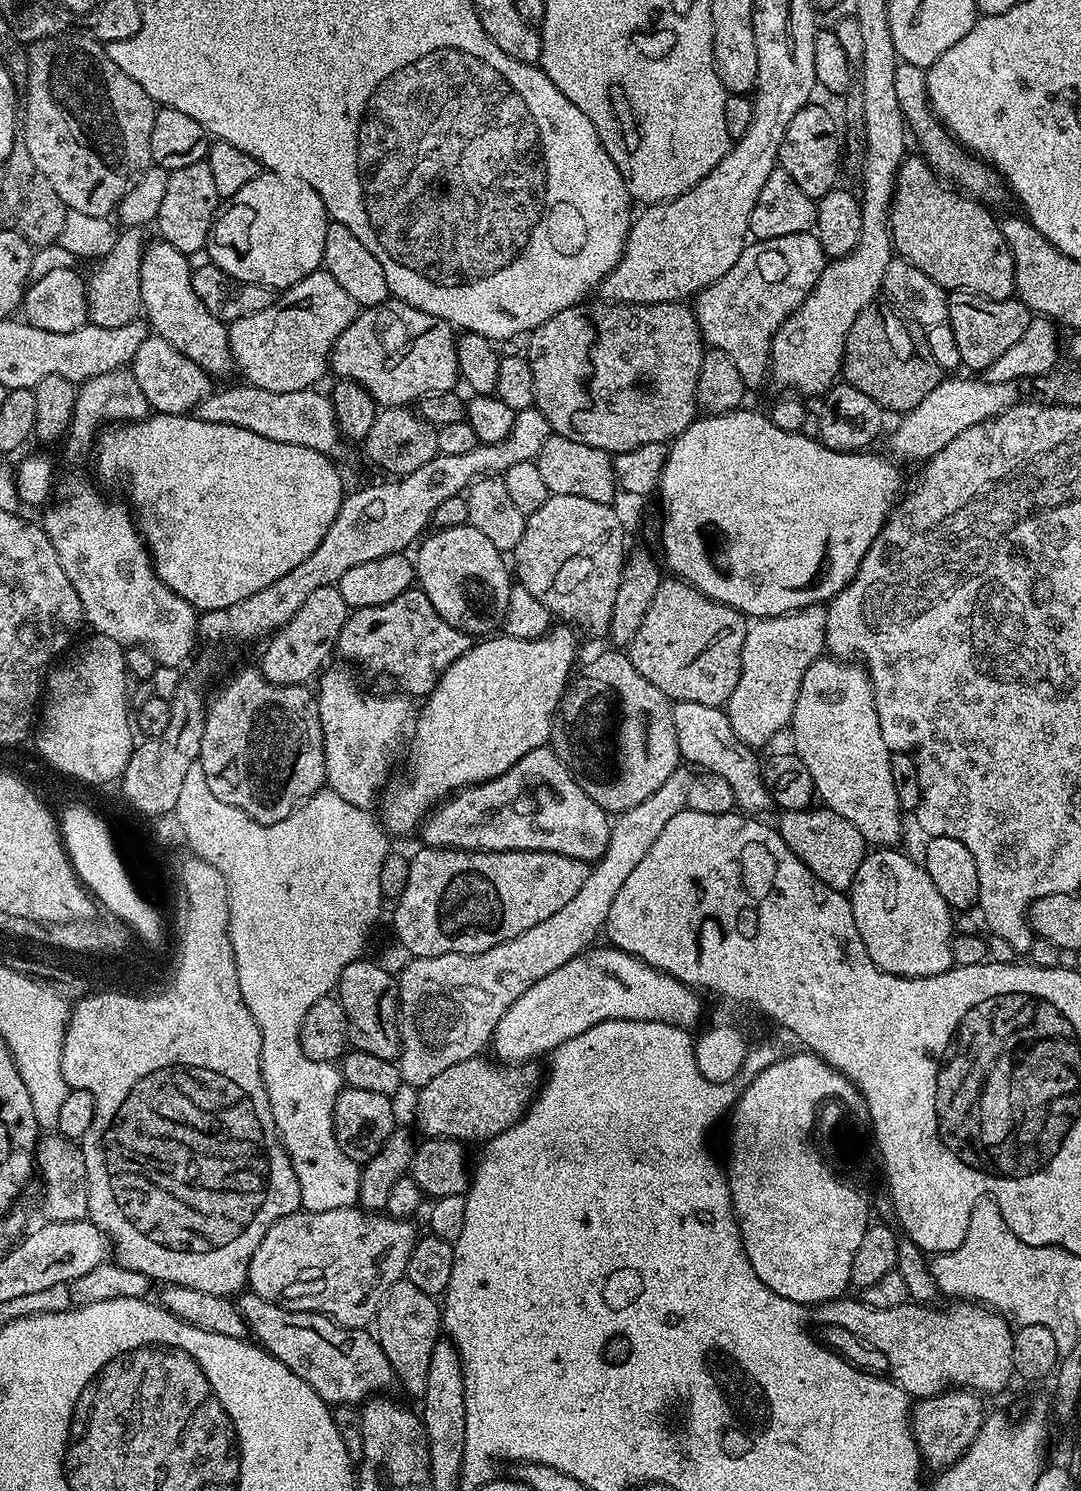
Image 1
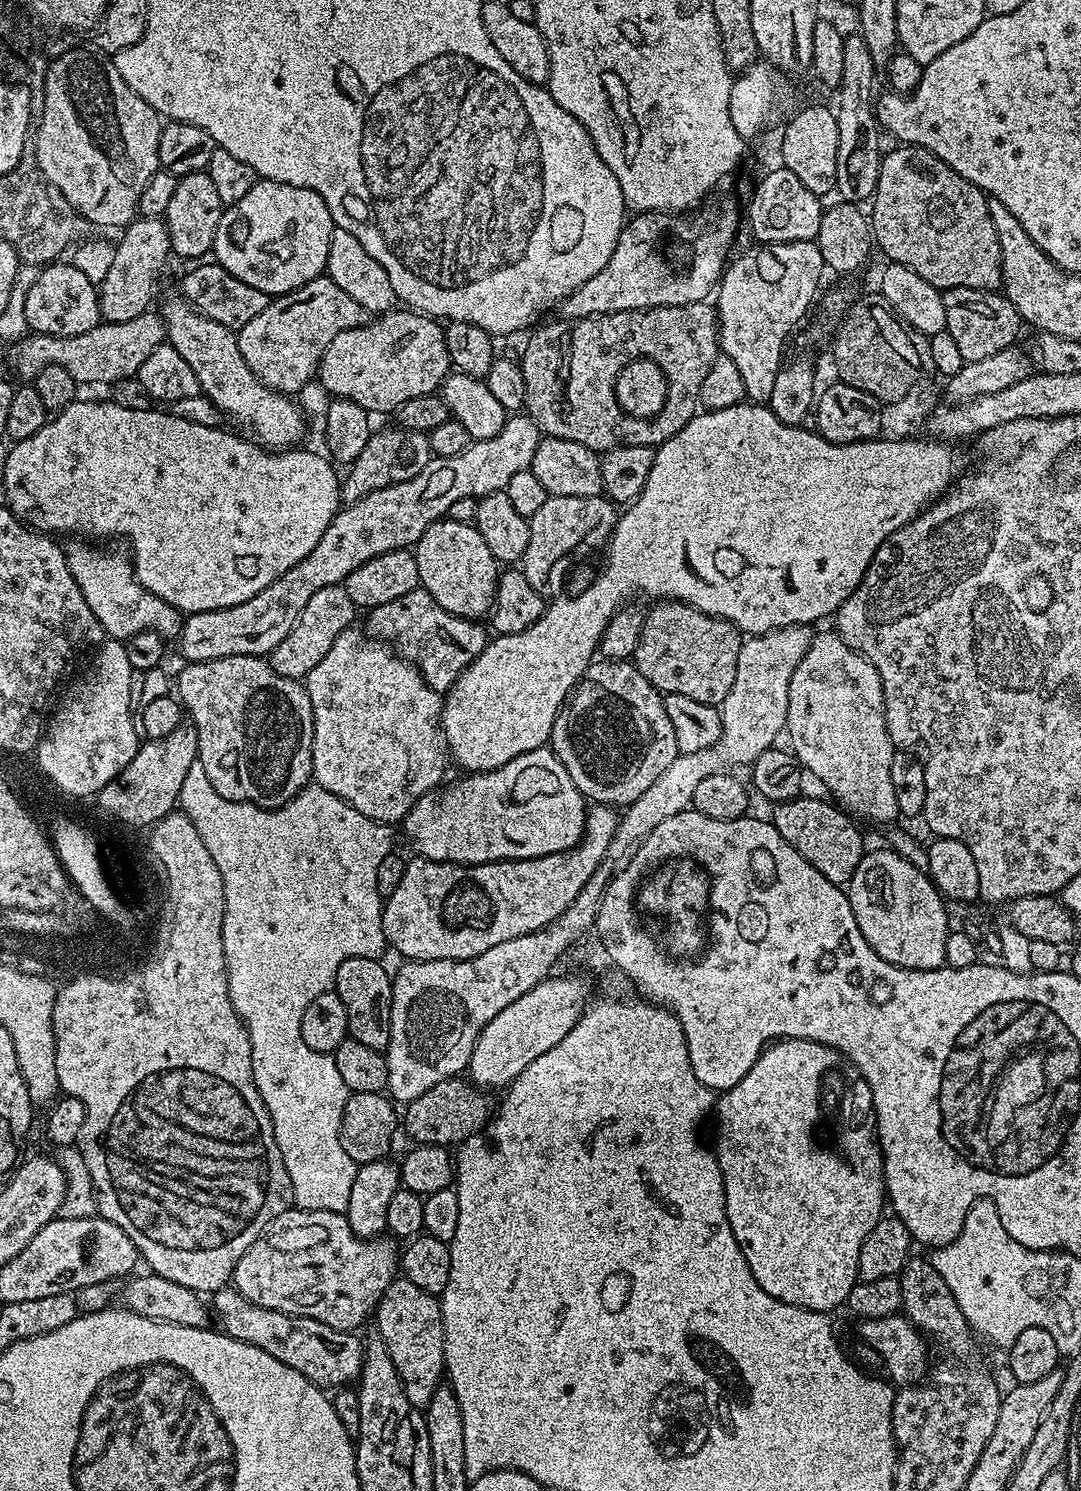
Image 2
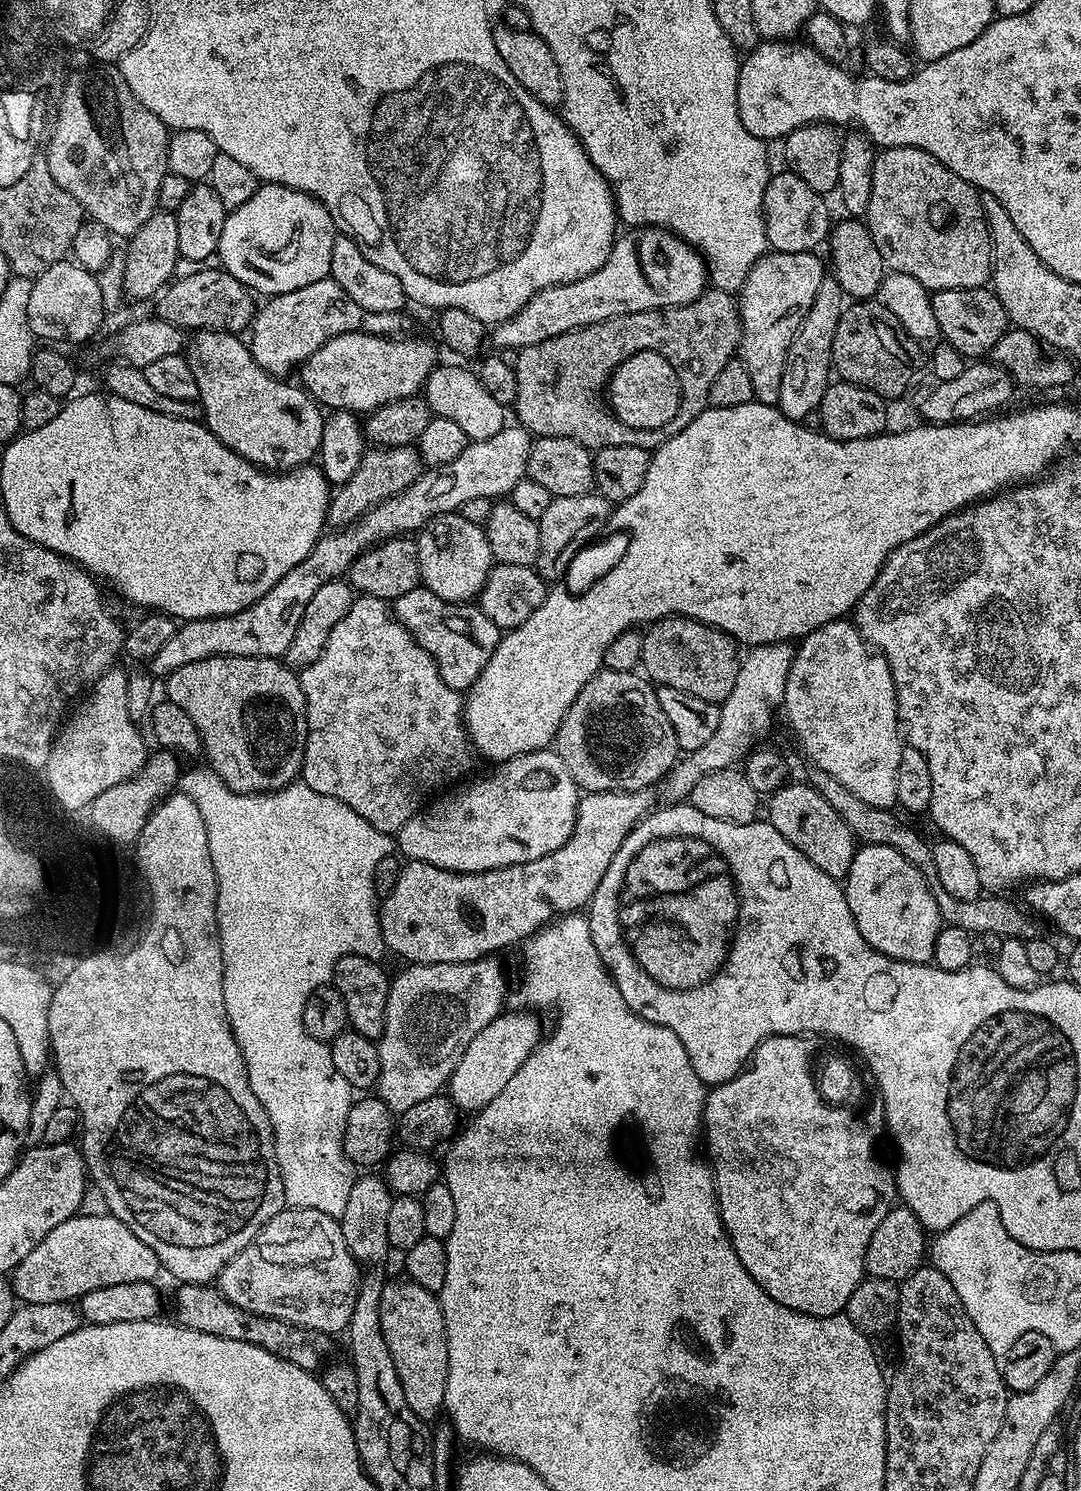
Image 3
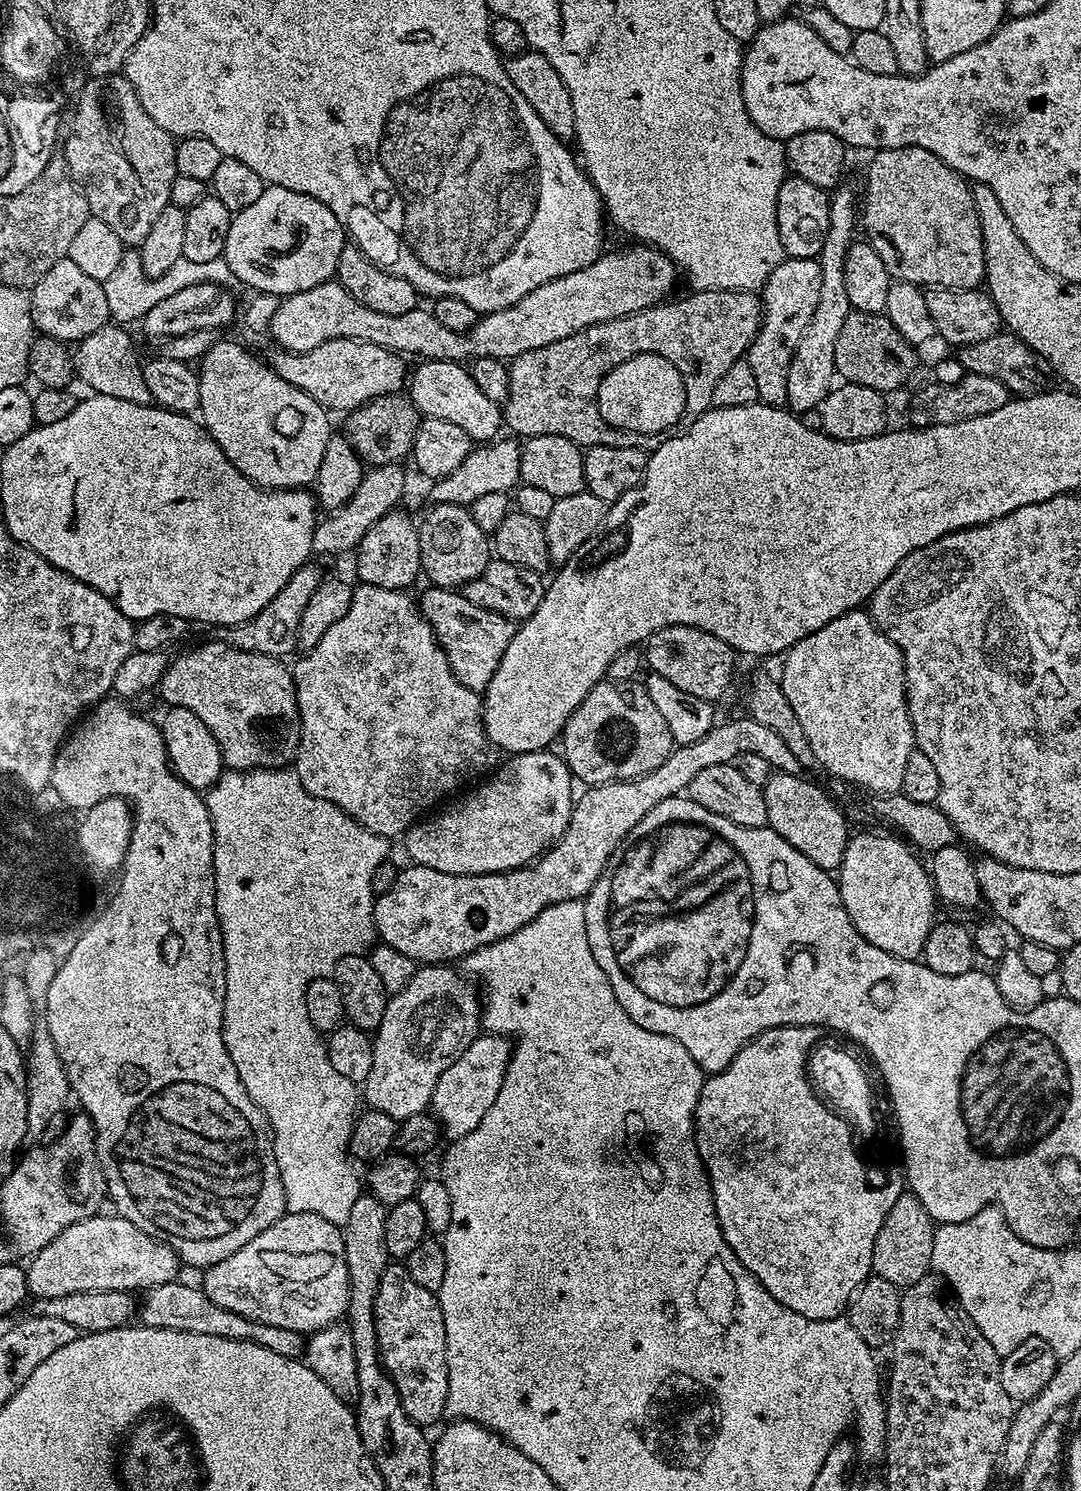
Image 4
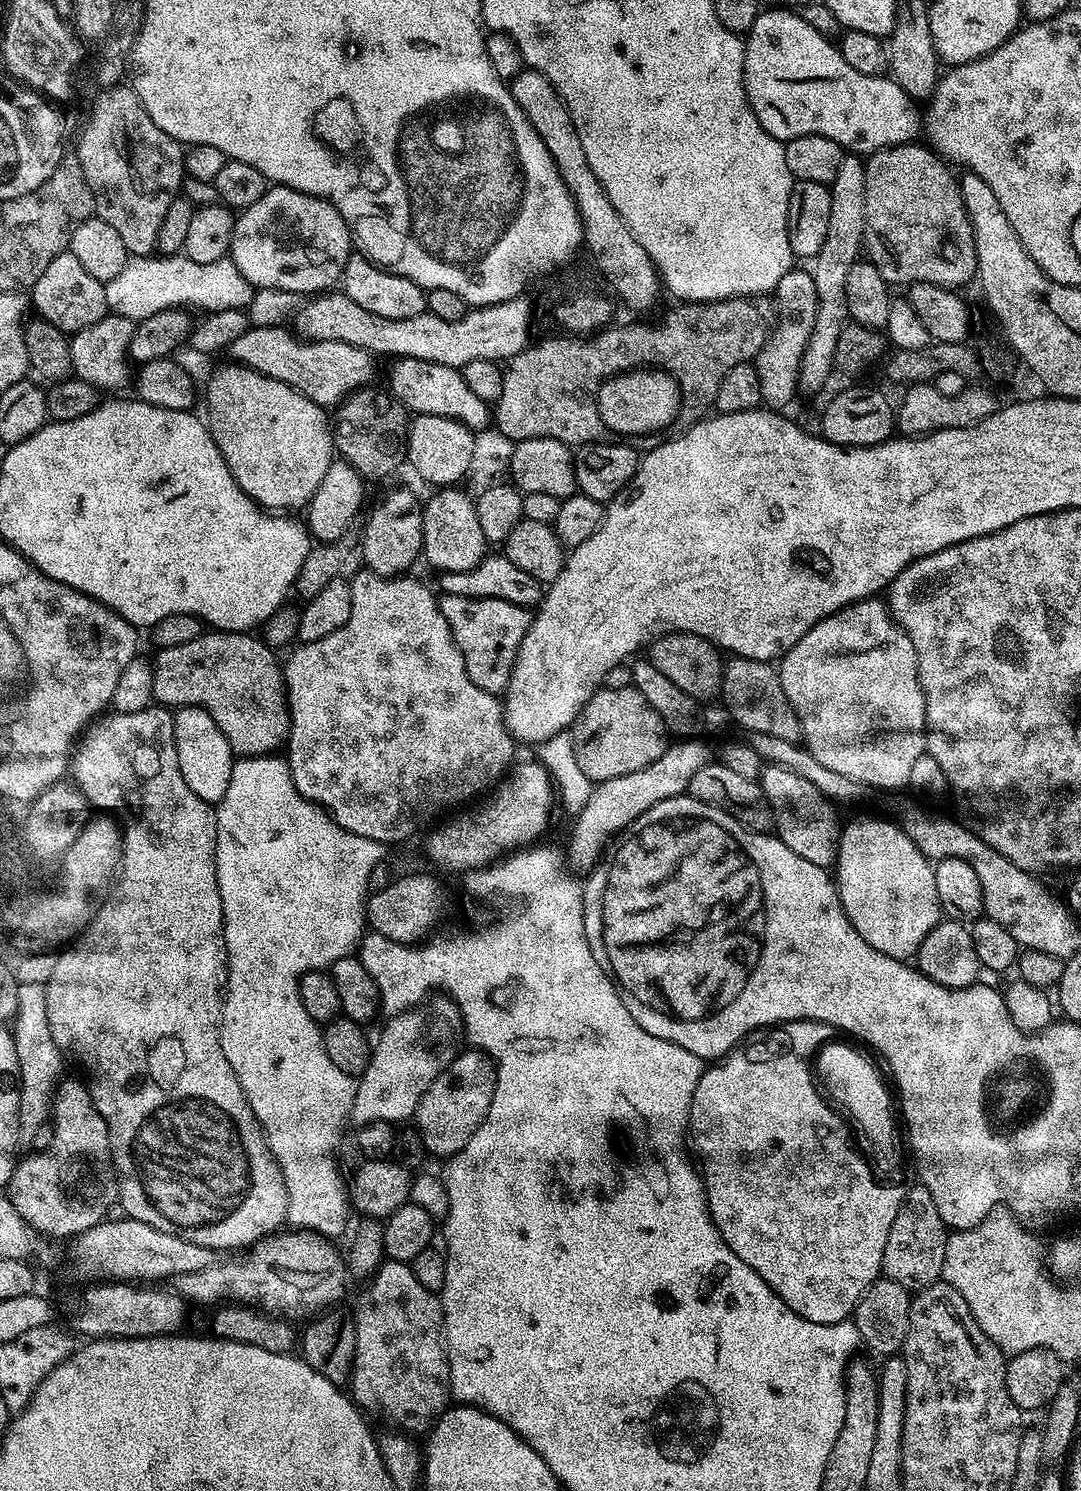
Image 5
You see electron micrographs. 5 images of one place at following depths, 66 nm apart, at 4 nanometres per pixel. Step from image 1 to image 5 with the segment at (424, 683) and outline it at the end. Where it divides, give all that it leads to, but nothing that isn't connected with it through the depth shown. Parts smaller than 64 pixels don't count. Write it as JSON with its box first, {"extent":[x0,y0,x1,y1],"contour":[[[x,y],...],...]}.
{"extent":[438,594,533,693],"contour":[[[450,594],[441,595],[438,603],[442,618],[446,618],[446,626],[450,626],[450,634],[462,654],[470,682],[487,692],[503,693],[522,638],[532,625],[533,613],[523,604],[511,604],[498,598],[475,600]]]}

